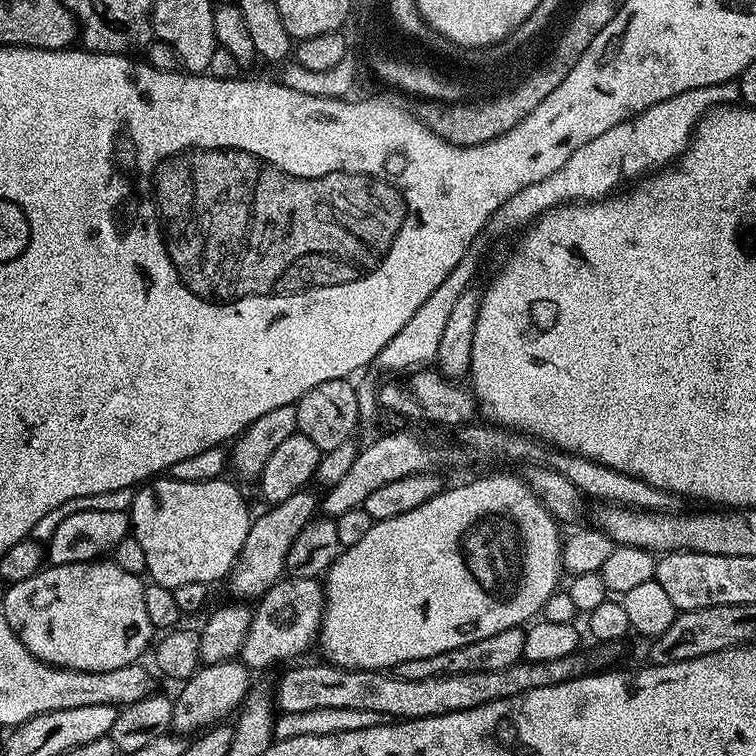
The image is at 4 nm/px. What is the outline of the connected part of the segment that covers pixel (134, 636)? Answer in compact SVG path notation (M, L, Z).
M82 561L80 564L44 566L32 577L9 583L4 589L2 614L14 634L43 664L75 672L105 672L135 664L154 640L154 629L146 615L145 581L122 570L115 562Z

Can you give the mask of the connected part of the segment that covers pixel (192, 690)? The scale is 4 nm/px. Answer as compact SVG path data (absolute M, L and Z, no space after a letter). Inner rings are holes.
M236 658L221 664L204 664L189 680L183 681L181 688L184 689L174 696L171 731L176 734L196 734L219 725L228 715L231 717L249 691L248 675L248 665L240 663Z

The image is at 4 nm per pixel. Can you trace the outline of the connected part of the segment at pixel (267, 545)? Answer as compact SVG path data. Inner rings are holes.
M301 490L286 498L281 504L269 507L253 519L250 530L246 534L246 542L242 542L242 550L238 554L232 571L226 577L226 585L240 602L252 602L269 592L285 575L290 546L298 532L308 525L318 512L318 496L309 490Z

